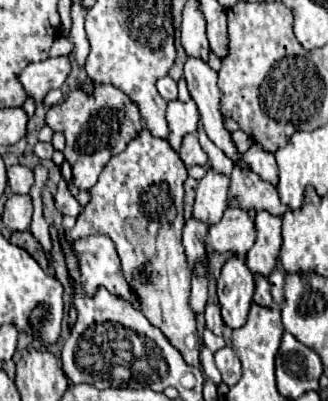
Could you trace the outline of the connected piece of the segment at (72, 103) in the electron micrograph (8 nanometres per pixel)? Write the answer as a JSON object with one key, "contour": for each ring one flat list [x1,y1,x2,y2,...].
{"contour":[[93,84,91,92,85,92,83,88,71,90,63,102,49,108,45,124,53,128,53,132,65,134,67,144,63,156,71,164,73,184,79,190,93,188,111,156,121,154,143,130,143,118,137,102,111,84]]}

